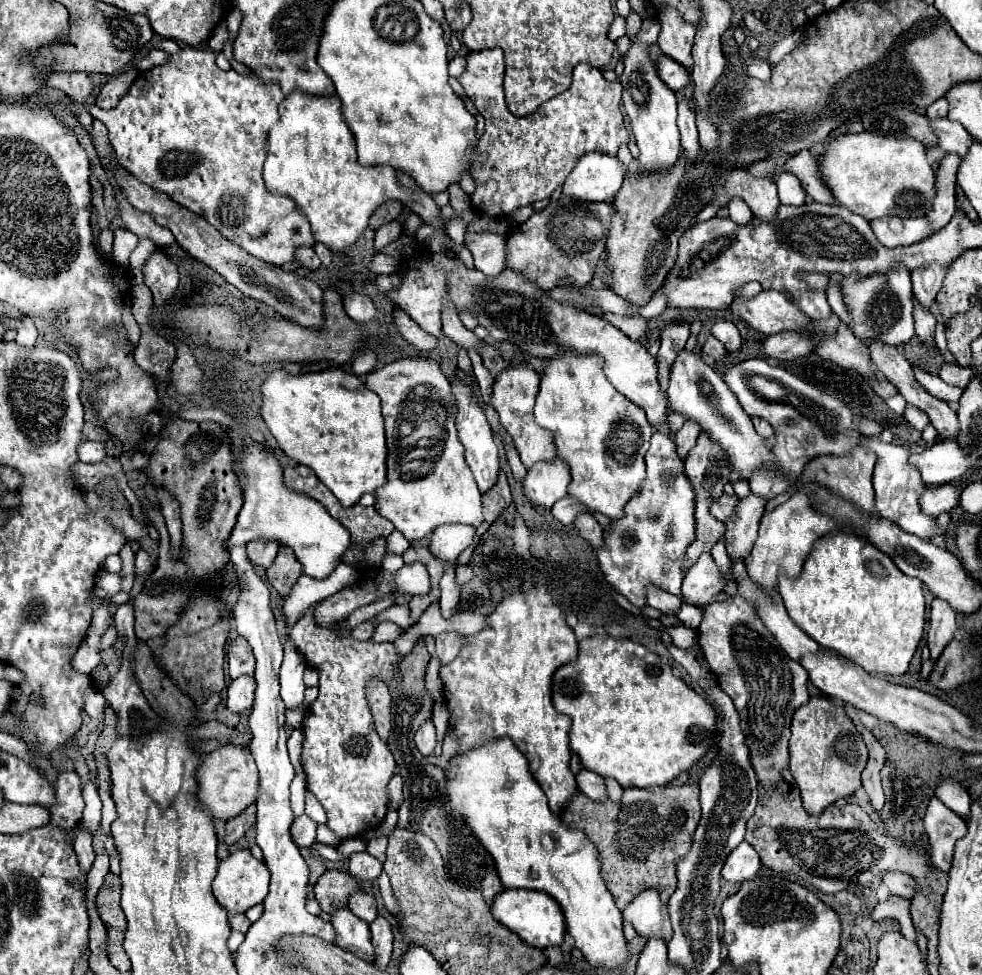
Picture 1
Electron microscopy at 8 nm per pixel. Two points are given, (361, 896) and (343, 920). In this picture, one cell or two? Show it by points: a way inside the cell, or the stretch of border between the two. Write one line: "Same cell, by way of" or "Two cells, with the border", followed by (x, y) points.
Two cells, with the border (348, 908), (356, 917), (369, 924)

